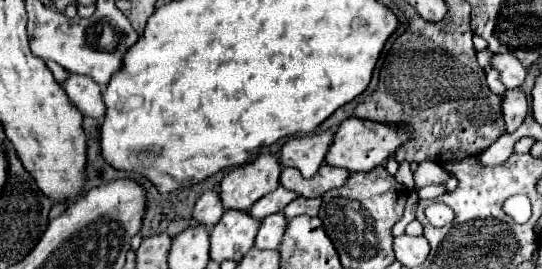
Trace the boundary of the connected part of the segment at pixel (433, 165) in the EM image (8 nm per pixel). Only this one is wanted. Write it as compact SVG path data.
M425 161L418 165L417 170L413 173L415 182L414 192L418 193L421 188L427 185L446 182L449 178L449 173L439 165L441 164L431 161Z

